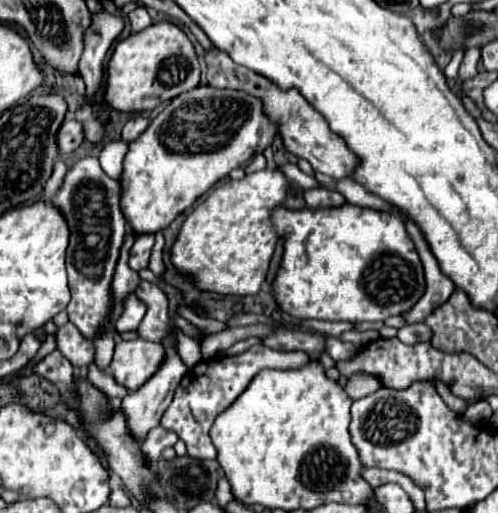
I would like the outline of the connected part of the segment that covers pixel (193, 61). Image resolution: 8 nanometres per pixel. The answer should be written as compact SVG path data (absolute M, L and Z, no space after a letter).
M171 22L151 24L147 30L121 40L107 62L105 102L119 112L149 112L199 84L199 62L189 38Z

